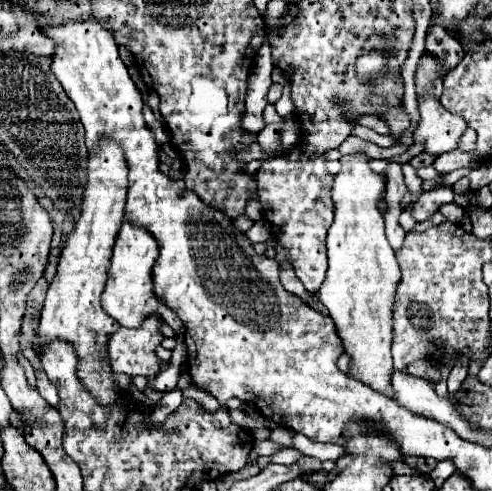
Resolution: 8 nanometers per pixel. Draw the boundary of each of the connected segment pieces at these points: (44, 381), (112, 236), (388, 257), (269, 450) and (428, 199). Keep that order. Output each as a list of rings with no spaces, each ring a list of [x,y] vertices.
[[[31,357],[31,365],[35,367],[35,375],[37,375],[37,391],[47,399],[47,403],[51,407],[57,407],[59,405],[59,395],[57,395],[57,389],[55,385],[49,381],[47,373],[43,371],[41,363],[39,363],[39,357]]]
[[[101,139],[97,149],[89,155],[87,175],[89,183],[85,187],[83,211],[75,223],[73,233],[67,237],[67,243],[59,257],[57,273],[47,289],[47,299],[41,309],[41,321],[37,337],[33,339],[33,349],[41,353],[41,343],[55,339],[71,343],[79,357],[79,381],[97,399],[99,405],[109,407],[117,401],[117,387],[109,365],[107,341],[119,329],[119,325],[101,309],[101,293],[107,283],[113,245],[125,219],[123,209],[127,199],[127,165],[121,147],[115,141]]]
[[[347,155],[341,157],[341,173],[335,175],[333,183],[333,203],[335,203],[335,221],[327,233],[327,255],[329,255],[329,269],[327,277],[319,291],[319,301],[327,307],[335,331],[343,341],[345,353],[351,357],[347,375],[363,381],[371,389],[393,397],[391,387],[391,373],[393,373],[393,359],[391,359],[391,341],[393,341],[393,301],[397,295],[397,285],[401,281],[401,271],[395,259],[395,251],[391,249],[385,237],[383,215],[377,209],[377,201],[385,191],[385,175],[373,173],[369,169],[367,155]]]
[[[263,441],[263,443],[255,443],[255,445],[253,445],[253,451],[255,451],[257,455],[267,455],[267,457],[271,457],[273,453],[277,453],[279,449],[283,449],[283,445],[277,445],[277,443],[273,443],[273,441]]]
[[[437,187],[433,191],[421,193],[421,197],[413,203],[413,219],[417,223],[423,223],[431,219],[441,205],[453,203],[453,189],[451,187]]]

